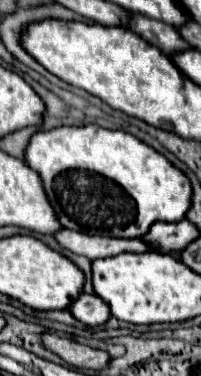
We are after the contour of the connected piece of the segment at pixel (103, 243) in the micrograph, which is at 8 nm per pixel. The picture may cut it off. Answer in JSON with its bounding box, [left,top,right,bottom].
[54,229,152,259]

